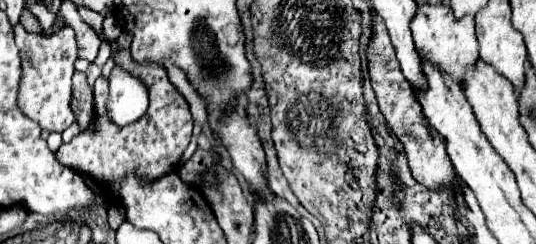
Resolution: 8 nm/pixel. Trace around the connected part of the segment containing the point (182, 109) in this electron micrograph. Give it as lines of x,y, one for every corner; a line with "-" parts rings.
122,51
116,55
116,63
132,69
134,75
142,77
144,83
150,87
150,107
146,115
132,123
119,127
111,122
107,115
106,101
108,101
108,81
100,77
94,83
94,101
96,101
96,121
94,127
86,133
80,133
70,143
64,143
56,151
56,159
60,165
80,171
82,175
90,177
92,181
102,183
102,187
112,187
114,203
120,203
118,189
120,181
134,173
142,181
156,181
156,177
164,177
166,173
174,173
184,149
192,139
192,115
184,95
170,83
166,71
156,65
138,65
130,59
130,51

